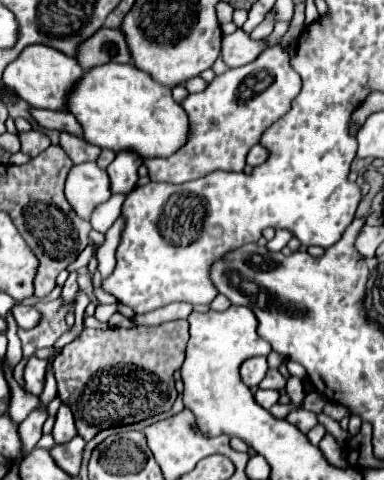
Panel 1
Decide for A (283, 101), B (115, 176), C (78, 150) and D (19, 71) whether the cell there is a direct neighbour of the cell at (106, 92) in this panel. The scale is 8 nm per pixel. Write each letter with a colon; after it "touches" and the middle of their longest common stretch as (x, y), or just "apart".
A: touches (183, 144)
B: touches (132, 152)
C: touches (91, 143)
D: touches (73, 89)

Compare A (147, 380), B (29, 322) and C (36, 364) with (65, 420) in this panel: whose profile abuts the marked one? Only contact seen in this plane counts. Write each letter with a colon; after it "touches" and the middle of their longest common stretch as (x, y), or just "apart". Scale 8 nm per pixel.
A: touches (73, 416)
B: apart
C: apart

